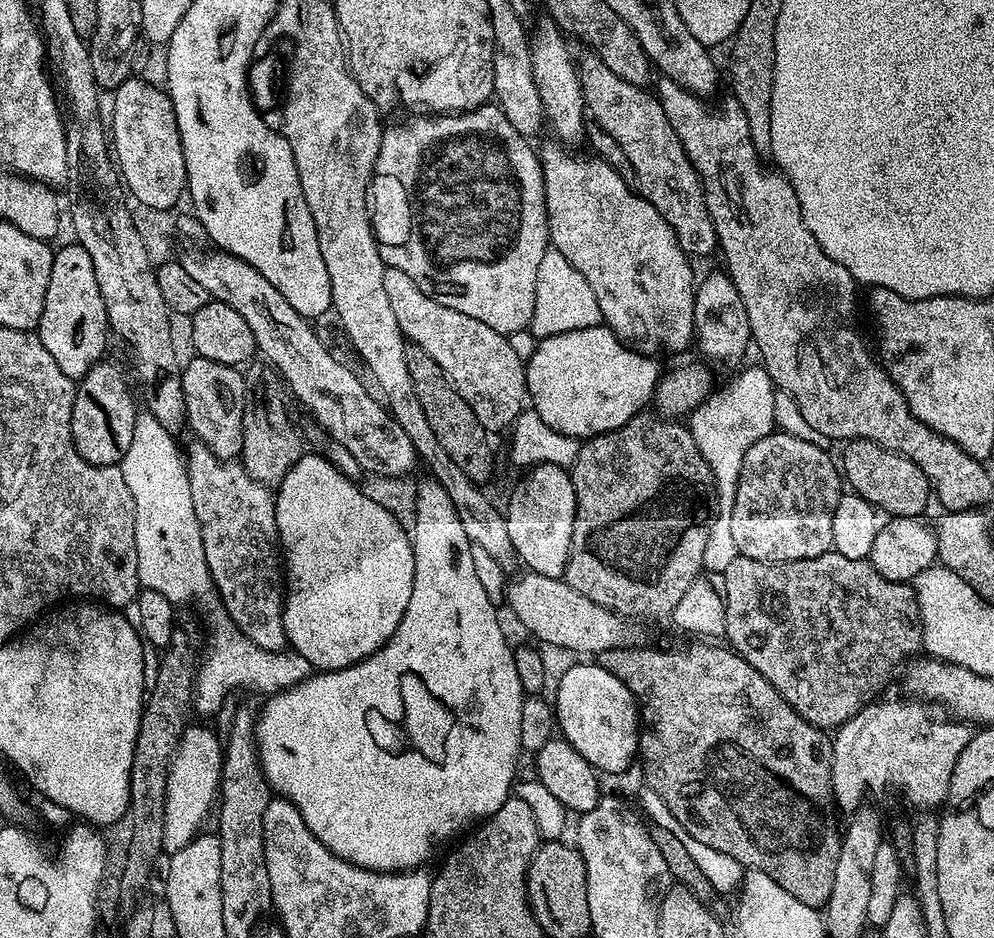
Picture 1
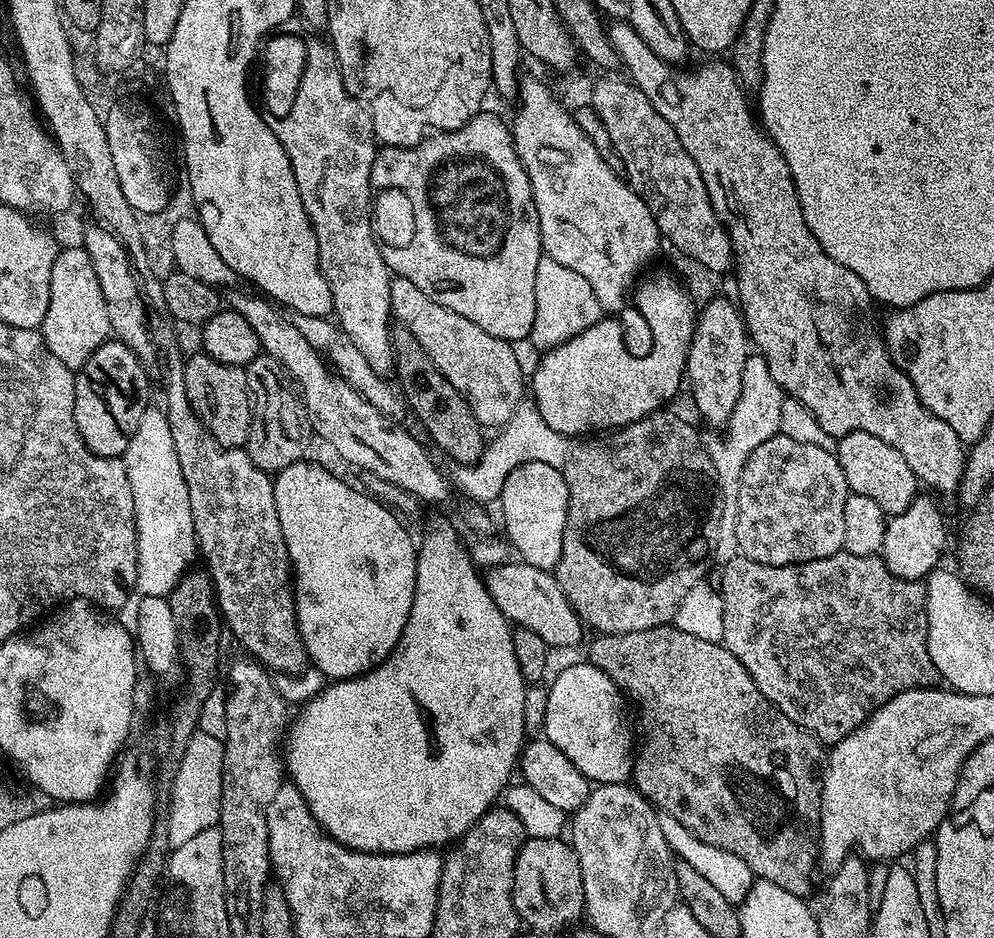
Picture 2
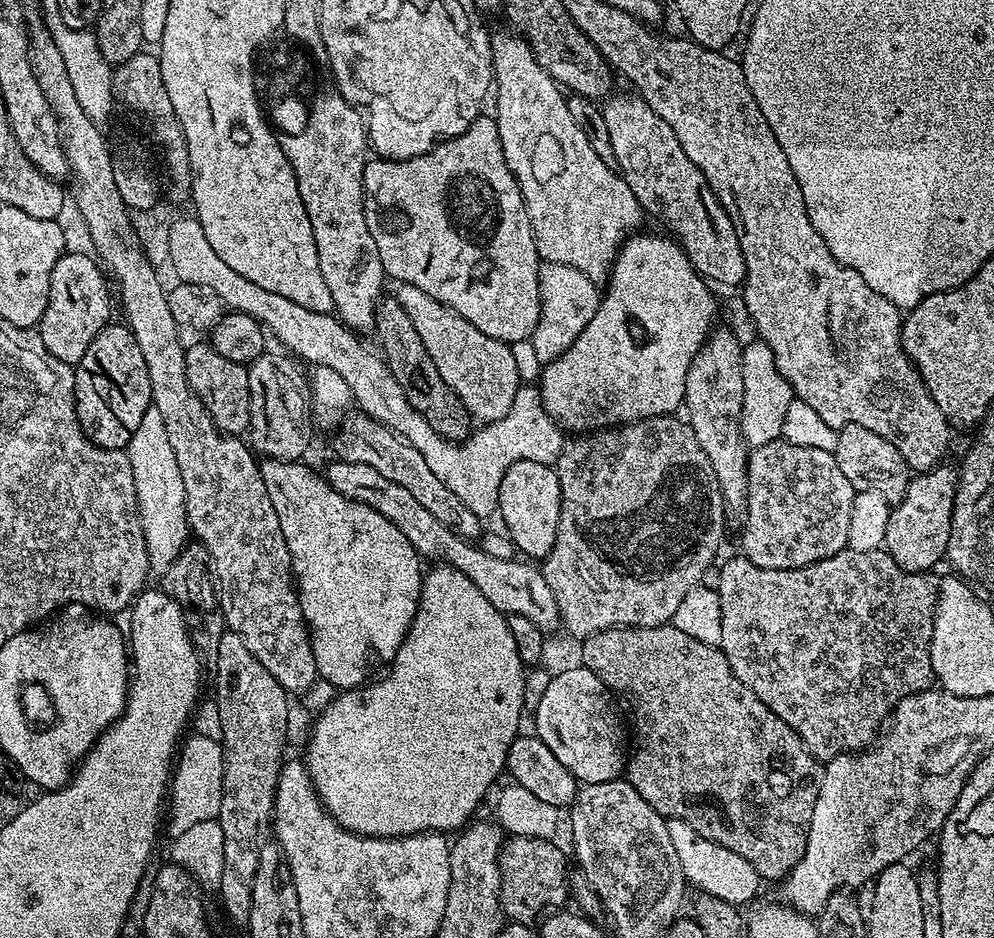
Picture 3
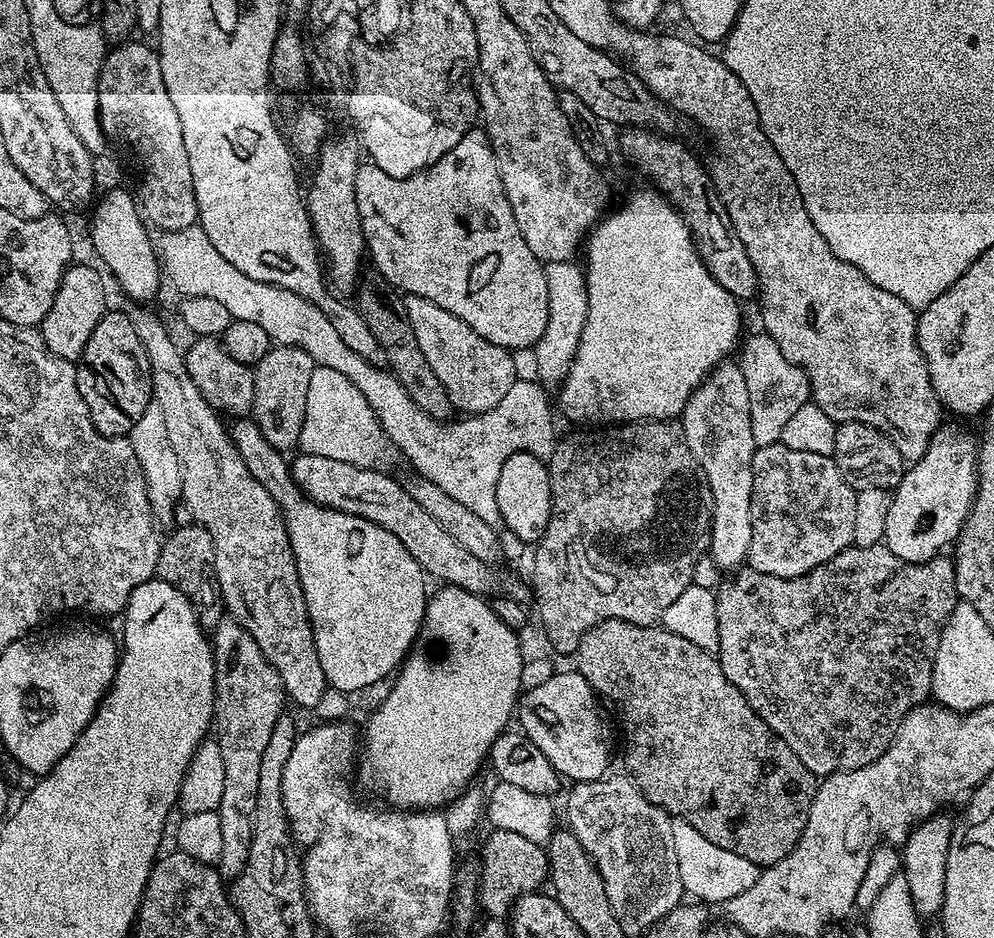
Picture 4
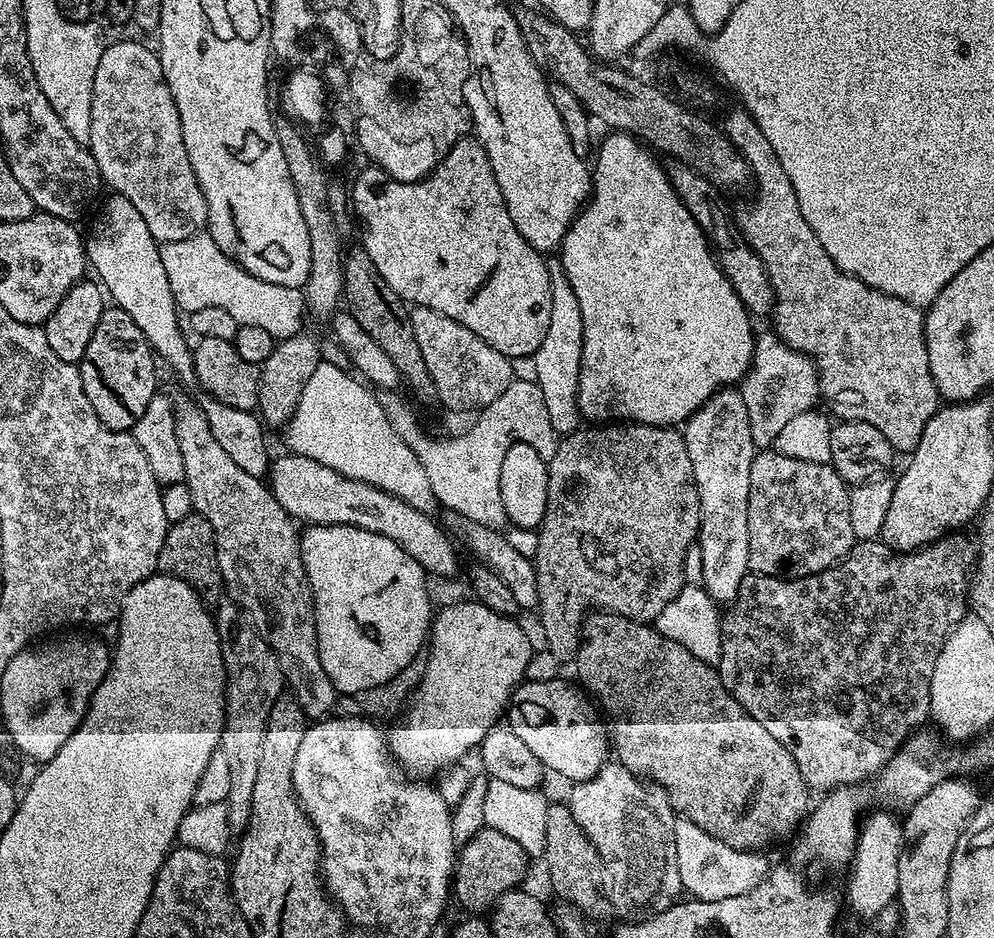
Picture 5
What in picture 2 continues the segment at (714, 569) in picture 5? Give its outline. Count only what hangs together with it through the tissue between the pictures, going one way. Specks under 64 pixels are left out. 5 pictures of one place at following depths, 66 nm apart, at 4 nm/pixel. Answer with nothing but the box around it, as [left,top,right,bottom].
[686,300,750,430]

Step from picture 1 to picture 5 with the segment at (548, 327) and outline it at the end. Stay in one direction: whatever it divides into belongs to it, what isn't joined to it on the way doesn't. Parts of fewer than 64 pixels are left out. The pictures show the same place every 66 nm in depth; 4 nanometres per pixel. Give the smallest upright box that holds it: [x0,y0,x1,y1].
[530,262,582,434]

